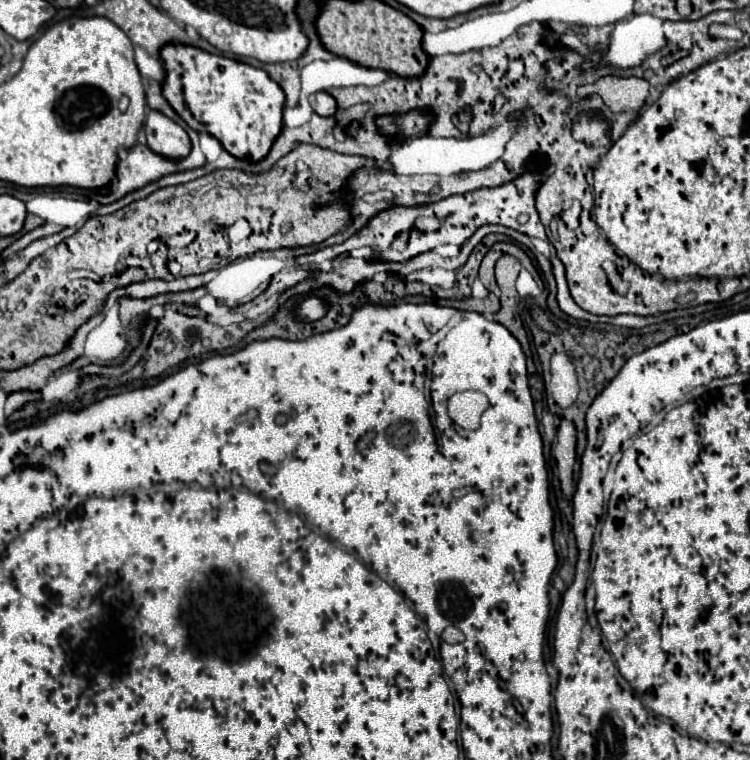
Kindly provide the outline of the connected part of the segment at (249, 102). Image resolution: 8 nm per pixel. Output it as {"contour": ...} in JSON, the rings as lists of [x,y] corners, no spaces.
{"contour":[[[165,45],[161,59],[167,71],[163,95],[193,131],[213,135],[237,159],[257,163],[267,157],[283,129],[285,95],[263,69],[189,45]]]}

